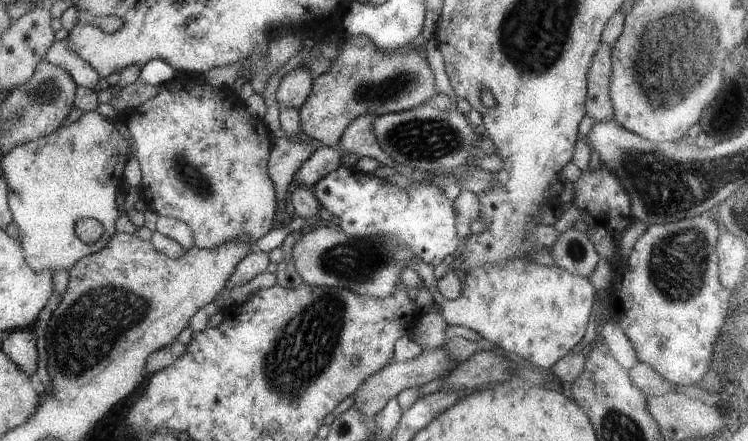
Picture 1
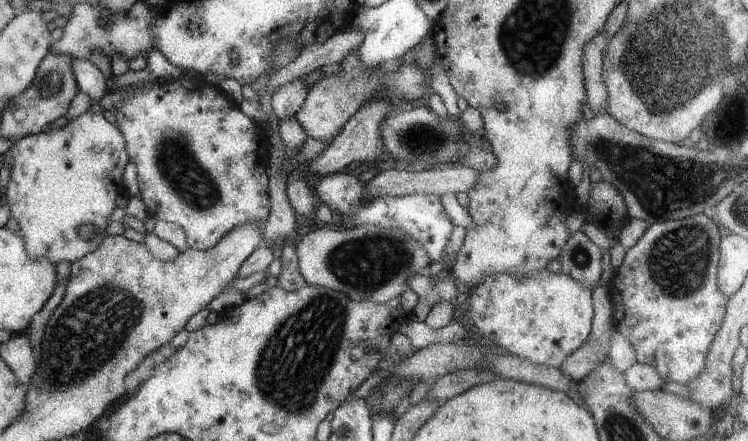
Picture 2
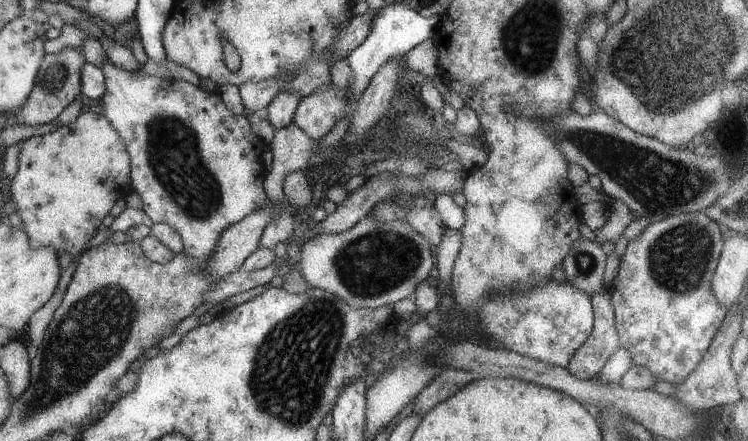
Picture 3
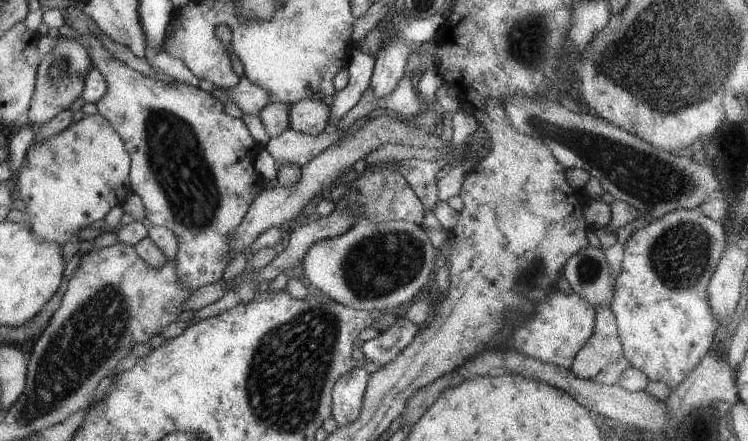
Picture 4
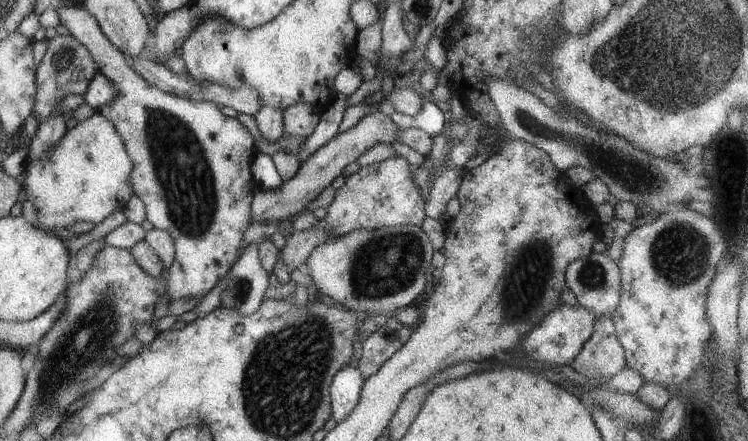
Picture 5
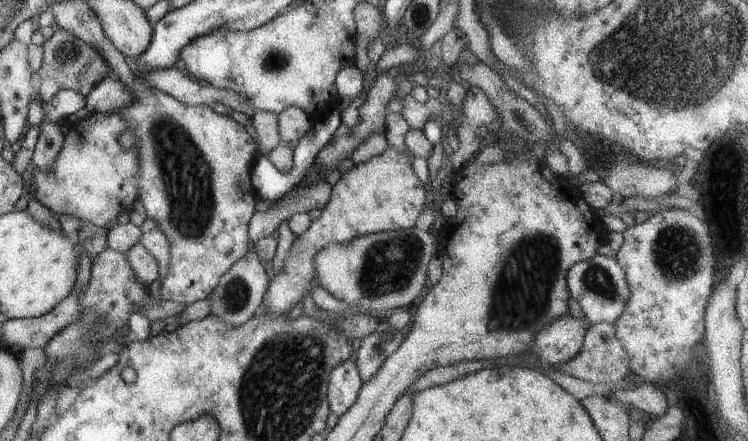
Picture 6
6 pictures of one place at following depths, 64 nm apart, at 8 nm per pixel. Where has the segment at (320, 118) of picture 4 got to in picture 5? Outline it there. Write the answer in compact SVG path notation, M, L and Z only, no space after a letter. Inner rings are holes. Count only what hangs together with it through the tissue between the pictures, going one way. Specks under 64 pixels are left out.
M295 104L281 111L281 134L304 138L315 130L319 115L309 104Z

